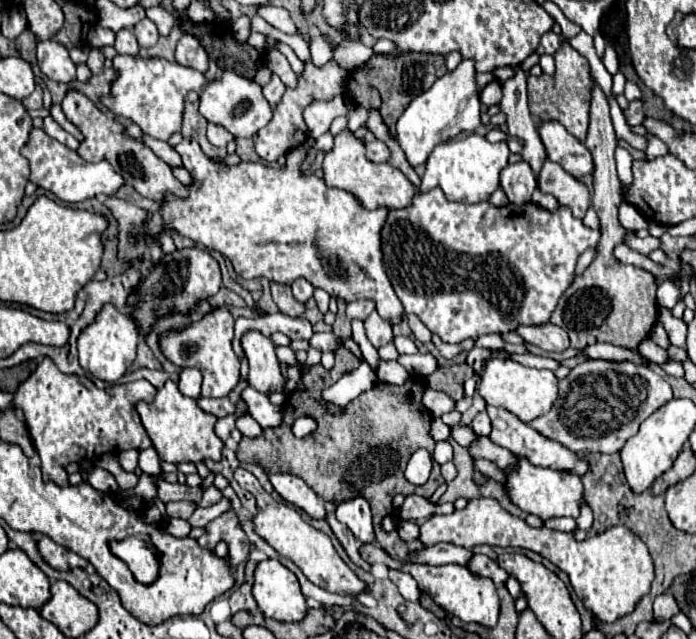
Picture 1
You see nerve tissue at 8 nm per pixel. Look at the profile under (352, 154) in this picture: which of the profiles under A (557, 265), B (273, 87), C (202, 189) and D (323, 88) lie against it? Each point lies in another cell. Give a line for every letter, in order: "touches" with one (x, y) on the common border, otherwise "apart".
A: touches (405, 207)
B: apart
C: touches (354, 196)
D: apart

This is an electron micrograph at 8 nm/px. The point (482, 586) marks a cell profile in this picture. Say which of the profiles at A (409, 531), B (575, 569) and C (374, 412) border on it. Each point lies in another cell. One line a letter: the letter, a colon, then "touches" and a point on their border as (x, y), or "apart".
A: apart
B: apart
C: touches (408, 559)

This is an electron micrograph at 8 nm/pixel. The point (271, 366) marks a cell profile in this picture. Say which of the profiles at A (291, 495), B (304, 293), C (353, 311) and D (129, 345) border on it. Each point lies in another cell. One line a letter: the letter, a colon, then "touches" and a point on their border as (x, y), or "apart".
A: apart
B: apart
C: apart
D: apart

